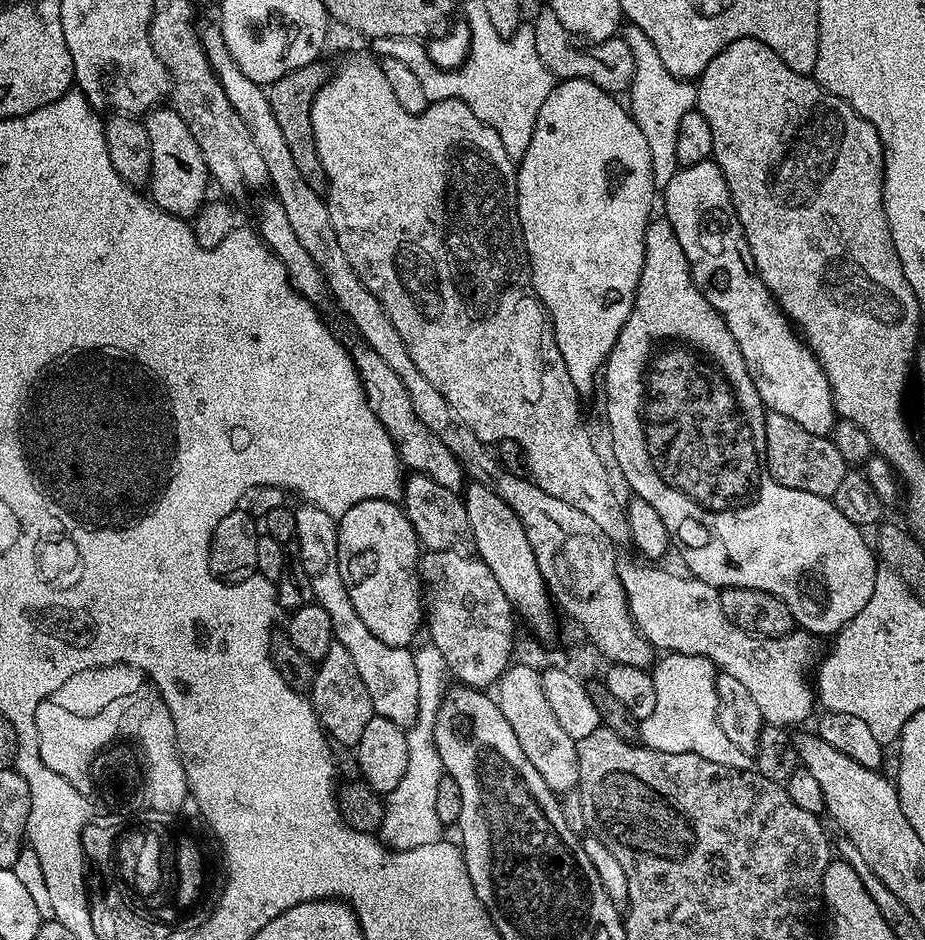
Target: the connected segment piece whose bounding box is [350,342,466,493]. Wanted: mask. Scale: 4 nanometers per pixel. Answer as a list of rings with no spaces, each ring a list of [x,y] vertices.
[[[356,342],[356,345],[351,345],[350,355],[356,373],[360,375],[364,394],[368,397],[370,410],[378,418],[378,422],[382,422],[386,434],[390,434],[401,465],[405,469],[412,468],[408,470],[413,473],[430,477],[438,482],[438,486],[446,486],[446,490],[459,493],[466,484],[465,470],[458,458],[454,458],[454,454],[450,454],[450,450],[446,450],[446,446],[438,442],[435,434],[426,430],[422,418],[414,414],[414,405],[410,403],[410,394],[406,394],[406,386],[402,386],[402,378],[398,378],[398,374],[394,374],[394,370],[386,366],[386,361],[379,354],[374,354],[374,350],[370,350],[366,343]]]

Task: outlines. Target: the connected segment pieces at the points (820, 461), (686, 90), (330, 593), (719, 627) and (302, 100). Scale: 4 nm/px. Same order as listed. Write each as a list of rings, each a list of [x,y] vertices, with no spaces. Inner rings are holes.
[[[768,412],[766,415],[766,462],[774,482],[790,486],[790,490],[806,490],[806,494],[831,497],[838,490],[850,465],[843,460],[838,446],[828,436],[810,434],[786,414]]]
[[[625,23],[622,28],[622,38],[626,42],[626,46],[630,46],[630,54],[634,54],[630,111],[636,120],[638,130],[642,130],[642,135],[646,137],[646,146],[650,146],[650,162],[652,163],[654,182],[657,189],[662,190],[670,182],[670,178],[674,178],[678,167],[678,154],[674,151],[678,142],[678,126],[681,124],[682,118],[686,118],[686,114],[696,107],[696,86],[695,83],[679,80],[674,74],[670,74],[670,70],[666,70],[666,66],[662,66],[662,58],[658,56],[658,50],[654,50],[654,42],[650,42],[650,38],[646,38],[646,34],[642,34],[642,30],[638,30],[638,26]]]
[[[304,502],[301,505],[301,508],[295,509],[294,544],[300,547],[298,559],[302,562],[302,570],[306,570],[306,578],[310,578],[312,599],[326,610],[326,614],[330,614],[335,643],[346,646],[350,658],[354,658],[354,666],[358,674],[362,674],[362,682],[366,682],[366,691],[370,693],[373,713],[390,718],[390,722],[407,730],[418,714],[418,666],[414,666],[414,655],[408,648],[386,646],[382,638],[374,638],[374,634],[366,630],[366,622],[358,618],[358,610],[354,610],[354,602],[350,602],[346,582],[342,582],[342,574],[338,570],[337,517],[326,514],[326,510],[314,504]]]
[[[620,558],[617,559],[616,569],[628,599],[628,609],[632,612],[632,619],[636,622],[636,628],[640,635],[652,643],[653,649],[701,656],[712,661],[719,671],[738,678],[738,682],[742,682],[742,686],[746,686],[746,690],[750,690],[750,698],[754,698],[754,702],[758,702],[758,710],[762,710],[765,724],[793,726],[792,724],[802,723],[811,714],[812,704],[814,708],[814,688],[810,683],[808,663],[812,660],[813,633],[793,630],[783,640],[751,636],[746,630],[734,626],[734,622],[730,622],[726,618],[726,614],[722,614],[720,589],[710,586],[705,580],[697,580],[691,574],[685,575],[686,578],[683,580],[682,577],[660,568],[664,566],[640,564]]]
[[[324,62],[298,66],[298,70],[290,70],[290,74],[282,74],[273,84],[267,85],[270,110],[274,110],[274,119],[277,120],[282,134],[286,137],[286,146],[290,149],[292,161],[296,169],[302,173],[302,178],[310,190],[324,194],[328,191],[328,179],[322,170],[322,162],[318,158],[318,150],[314,142],[312,129],[312,107],[318,90],[328,81],[330,68]]]

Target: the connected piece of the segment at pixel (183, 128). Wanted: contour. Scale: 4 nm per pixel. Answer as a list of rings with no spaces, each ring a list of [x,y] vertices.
[[[171,106],[153,108],[143,117],[142,123],[150,134],[152,151],[150,199],[152,203],[181,218],[196,216],[208,196],[206,194],[210,177],[206,162],[202,158],[202,150],[198,150],[198,142],[194,142],[194,134],[190,134],[190,126],[182,122],[176,109]]]

